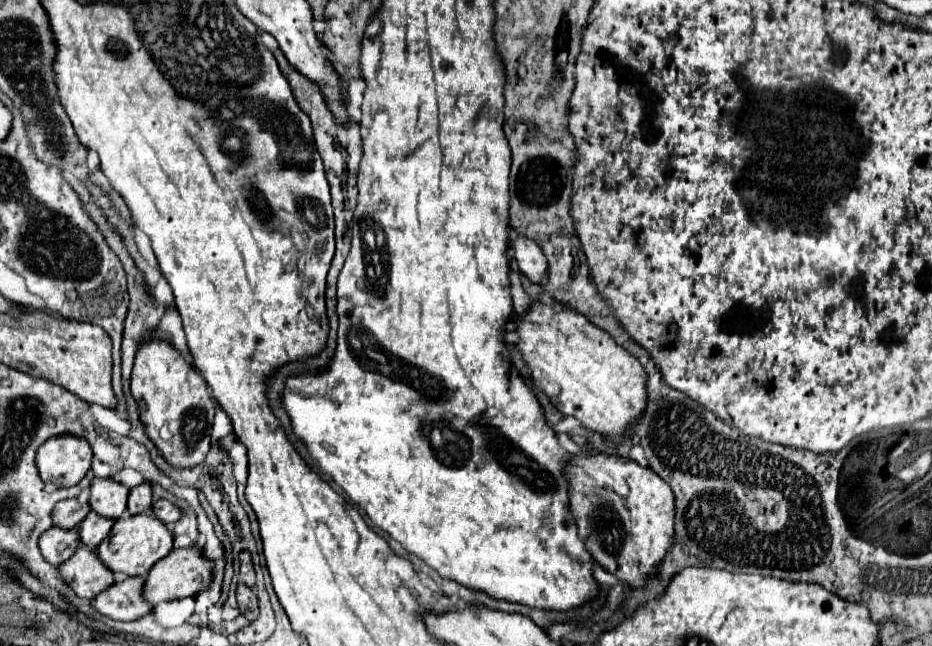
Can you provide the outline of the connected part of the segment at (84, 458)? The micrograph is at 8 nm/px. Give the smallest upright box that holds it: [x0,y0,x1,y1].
[36,436,92,488]

